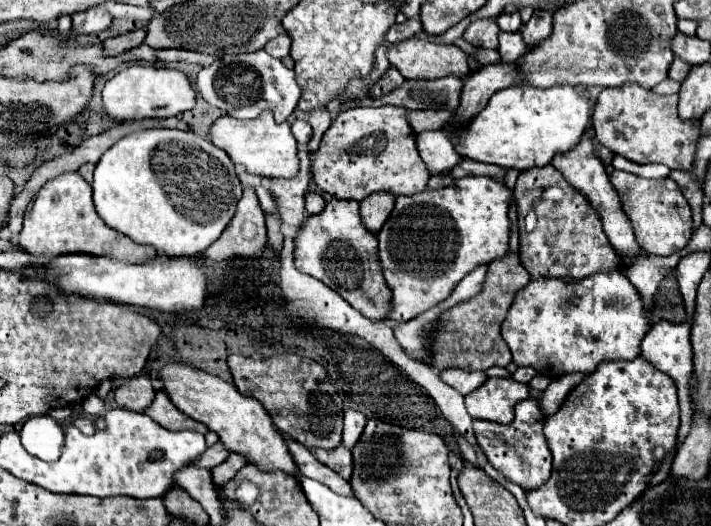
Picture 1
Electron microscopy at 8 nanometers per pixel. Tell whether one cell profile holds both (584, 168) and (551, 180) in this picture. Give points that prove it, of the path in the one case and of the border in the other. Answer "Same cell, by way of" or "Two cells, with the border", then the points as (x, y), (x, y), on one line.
Two cells, with the border (551, 164), (562, 173), (565, 180), (572, 187), (575, 187), (580, 193), (589, 198), (592, 207), (596, 209), (602, 220)

